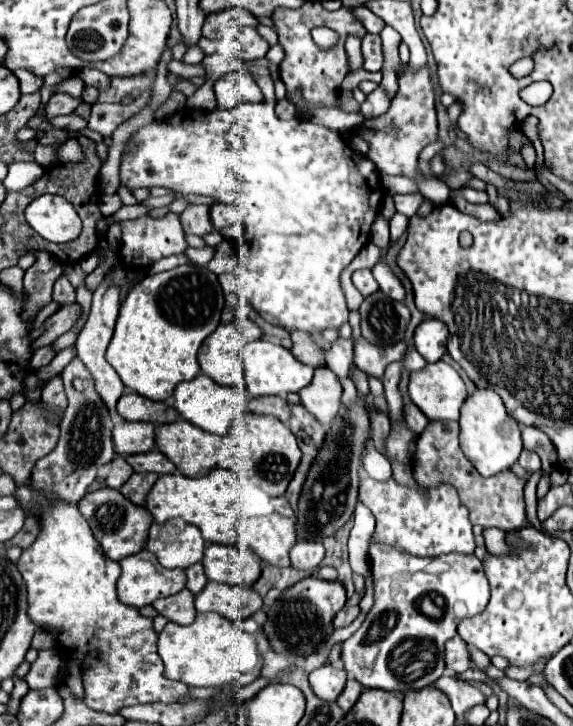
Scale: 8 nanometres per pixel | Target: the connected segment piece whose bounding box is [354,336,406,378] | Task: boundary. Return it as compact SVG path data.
M358 336L356 342L354 342L354 362L356 362L356 368L360 368L362 372L366 372L370 376L382 378L384 368L390 362L402 358L404 348L406 346L402 342L396 344L396 346L376 346L376 344L370 344L366 338Z

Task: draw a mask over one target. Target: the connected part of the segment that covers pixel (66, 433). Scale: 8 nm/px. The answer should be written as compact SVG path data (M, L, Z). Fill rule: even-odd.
M74 358L62 370L60 376L64 380L64 388L68 394L68 408L66 408L64 420L60 424L60 440L48 456L44 456L36 462L30 482L36 490L44 490L46 494L52 494L56 498L76 504L78 500L84 498L88 486L96 480L98 468L108 464L114 458L112 418L110 418L110 412L104 406L102 398L96 394L92 376L88 374L88 370L80 362L80 358ZM76 380L80 380L78 388L76 388Z

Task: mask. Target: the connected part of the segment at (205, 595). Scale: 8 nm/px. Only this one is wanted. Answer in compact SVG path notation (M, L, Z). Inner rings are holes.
M208 582L206 588L196 594L194 606L198 612L216 612L238 624L262 608L262 598L252 588Z

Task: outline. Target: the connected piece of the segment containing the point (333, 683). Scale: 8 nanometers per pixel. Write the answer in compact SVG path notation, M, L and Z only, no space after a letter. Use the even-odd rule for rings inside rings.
M324 664L310 672L310 686L316 696L324 698L326 702L334 702L346 684L346 670Z

